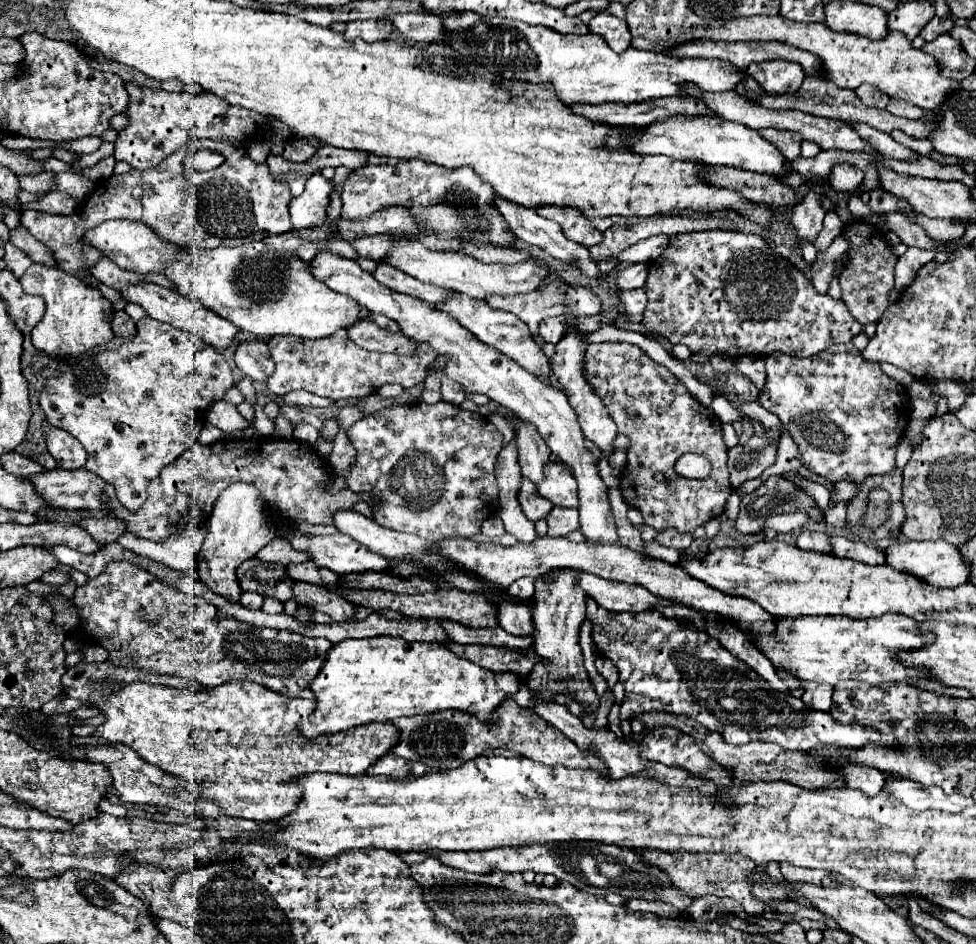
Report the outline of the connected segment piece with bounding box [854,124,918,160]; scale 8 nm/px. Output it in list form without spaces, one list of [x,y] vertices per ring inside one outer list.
[[[854,124],[854,128],[858,130],[858,134],[868,140],[880,154],[888,156],[888,158],[898,158],[898,160],[912,160],[914,156],[918,156],[918,152],[898,144],[890,134],[884,134],[876,128],[870,128],[866,124]]]

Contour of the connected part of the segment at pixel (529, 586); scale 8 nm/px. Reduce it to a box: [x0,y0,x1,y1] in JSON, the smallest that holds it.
[508,578,534,600]

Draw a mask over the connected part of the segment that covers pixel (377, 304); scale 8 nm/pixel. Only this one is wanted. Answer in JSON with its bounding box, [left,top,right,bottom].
[310,252,618,544]

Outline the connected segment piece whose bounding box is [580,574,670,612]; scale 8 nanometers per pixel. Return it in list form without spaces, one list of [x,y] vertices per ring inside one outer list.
[[[584,574],[580,578],[580,588],[598,606],[602,606],[610,612],[644,612],[656,604],[670,604],[670,602],[650,594],[644,586],[604,580],[604,578],[598,578],[592,574]]]

